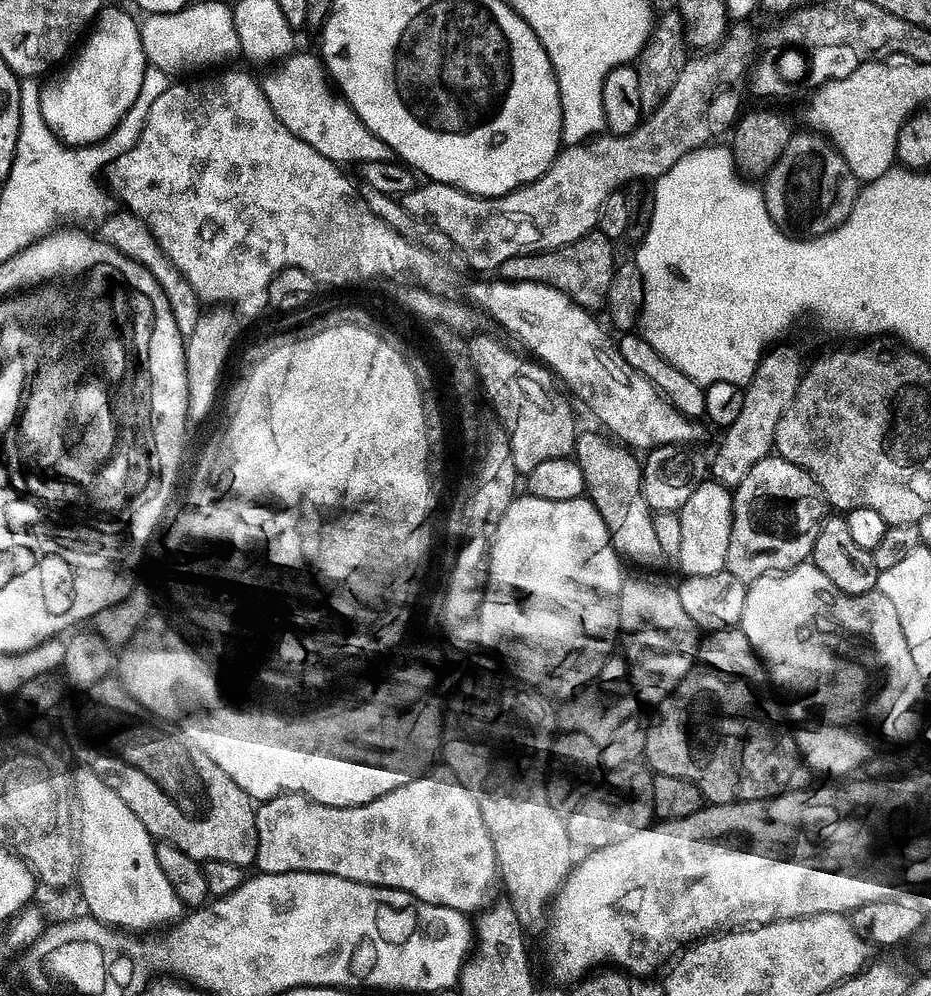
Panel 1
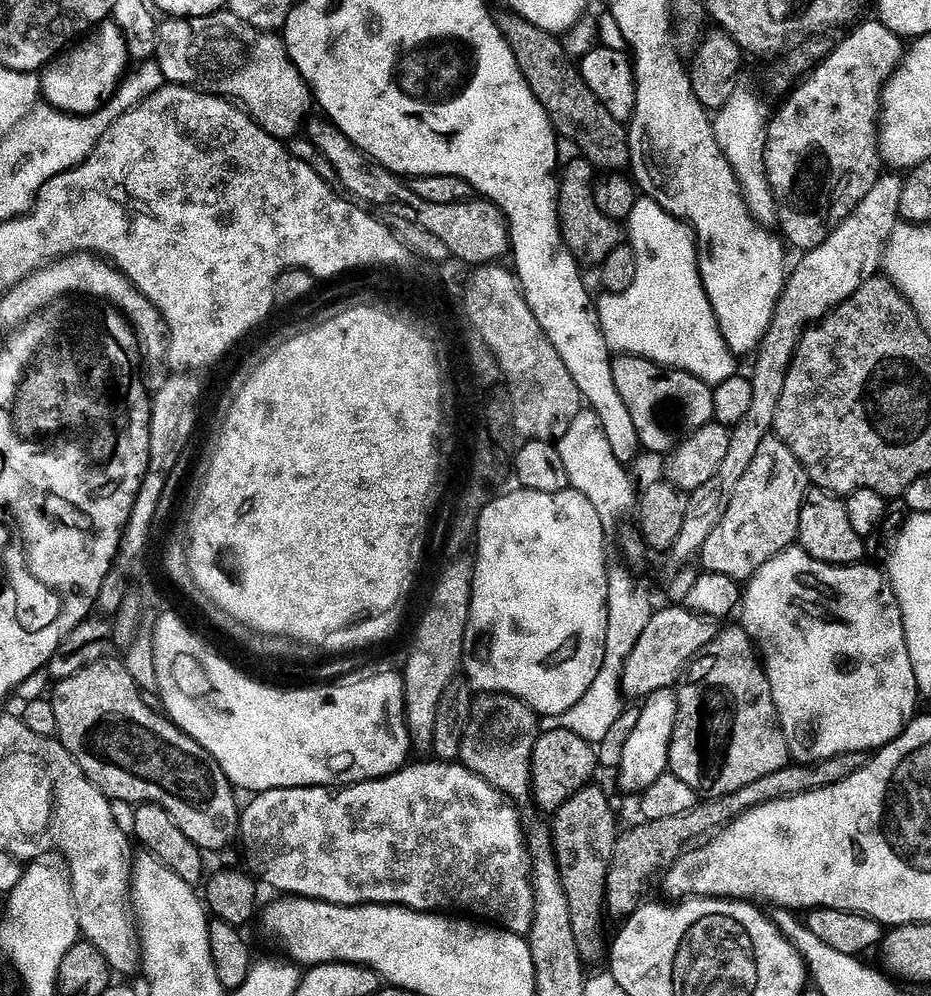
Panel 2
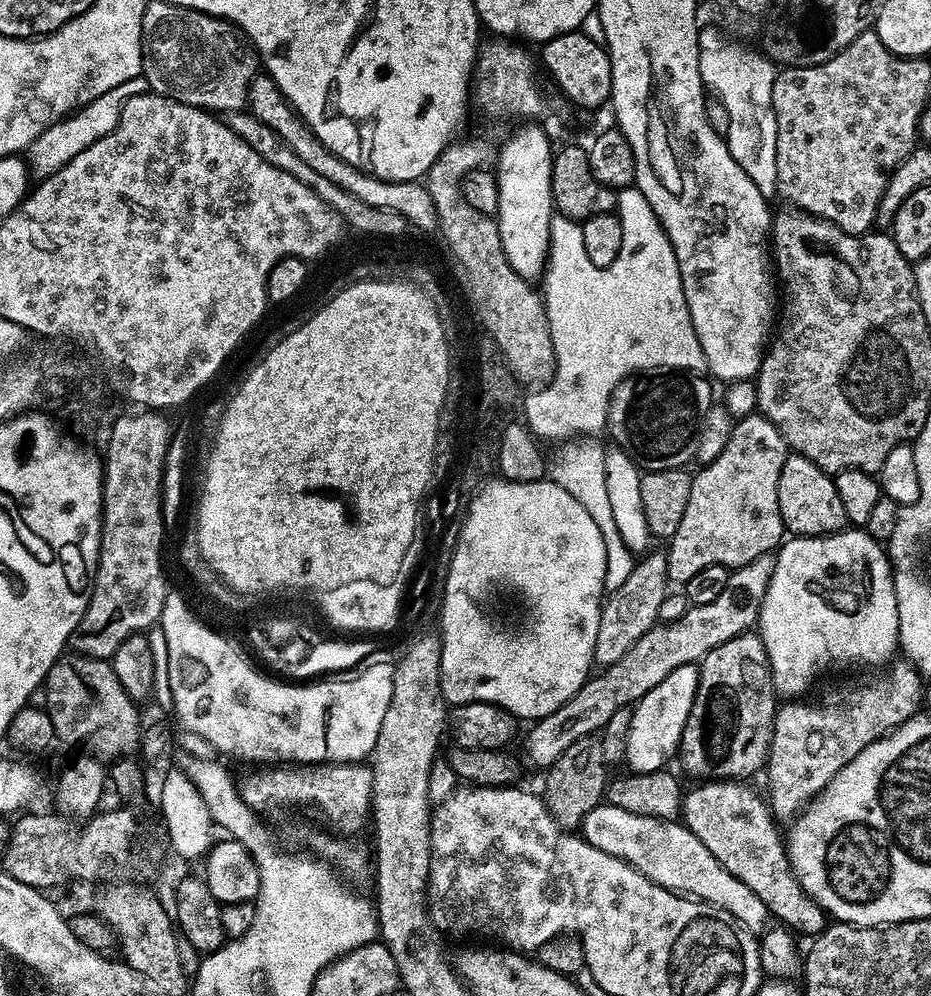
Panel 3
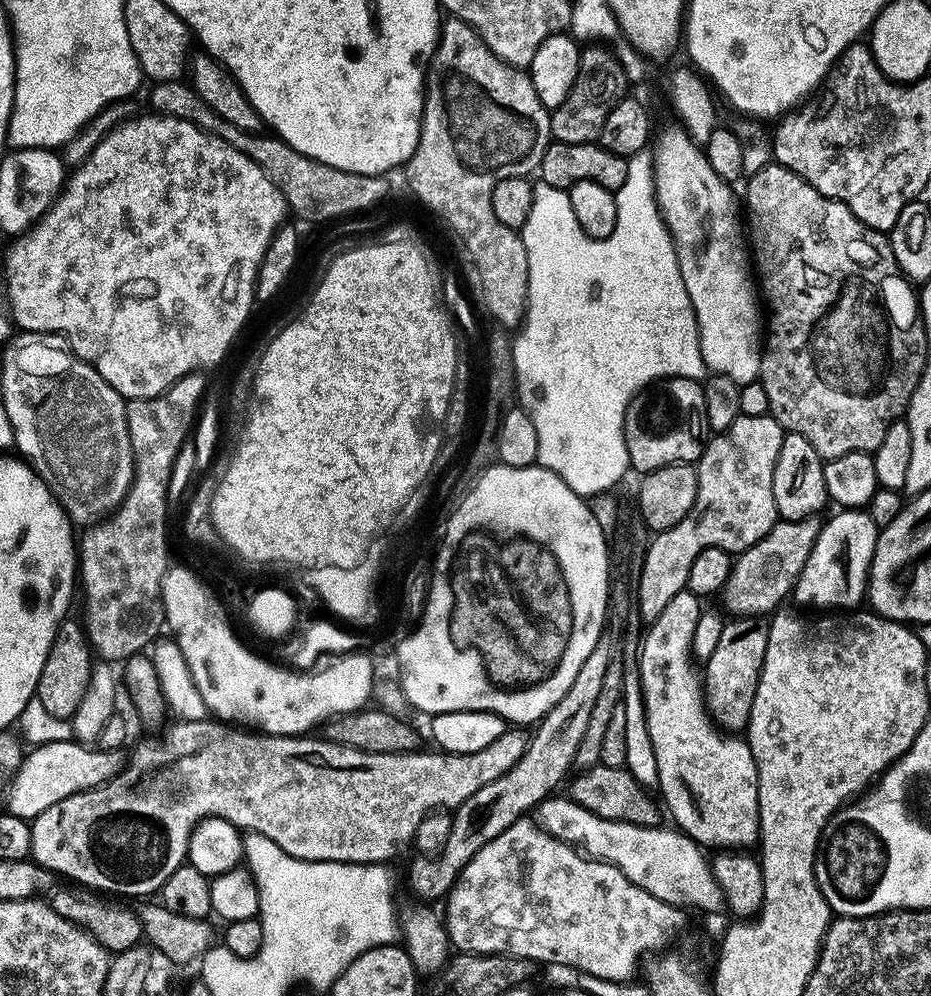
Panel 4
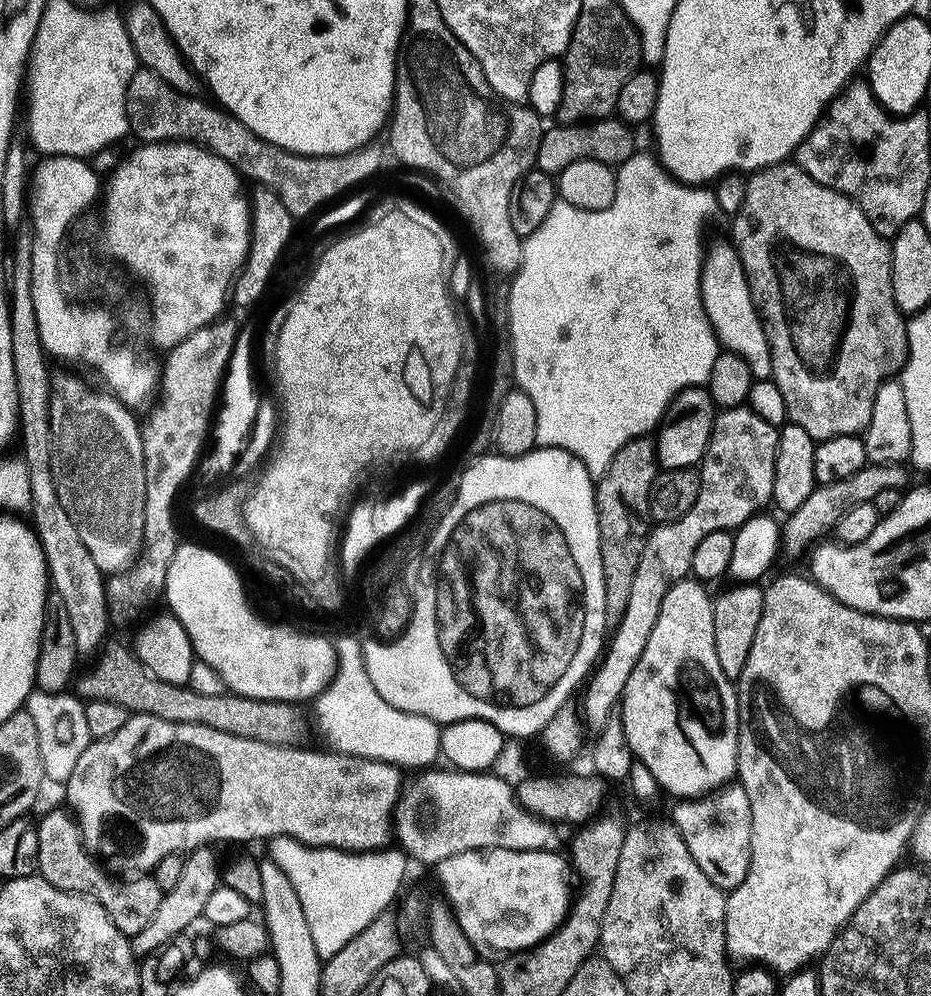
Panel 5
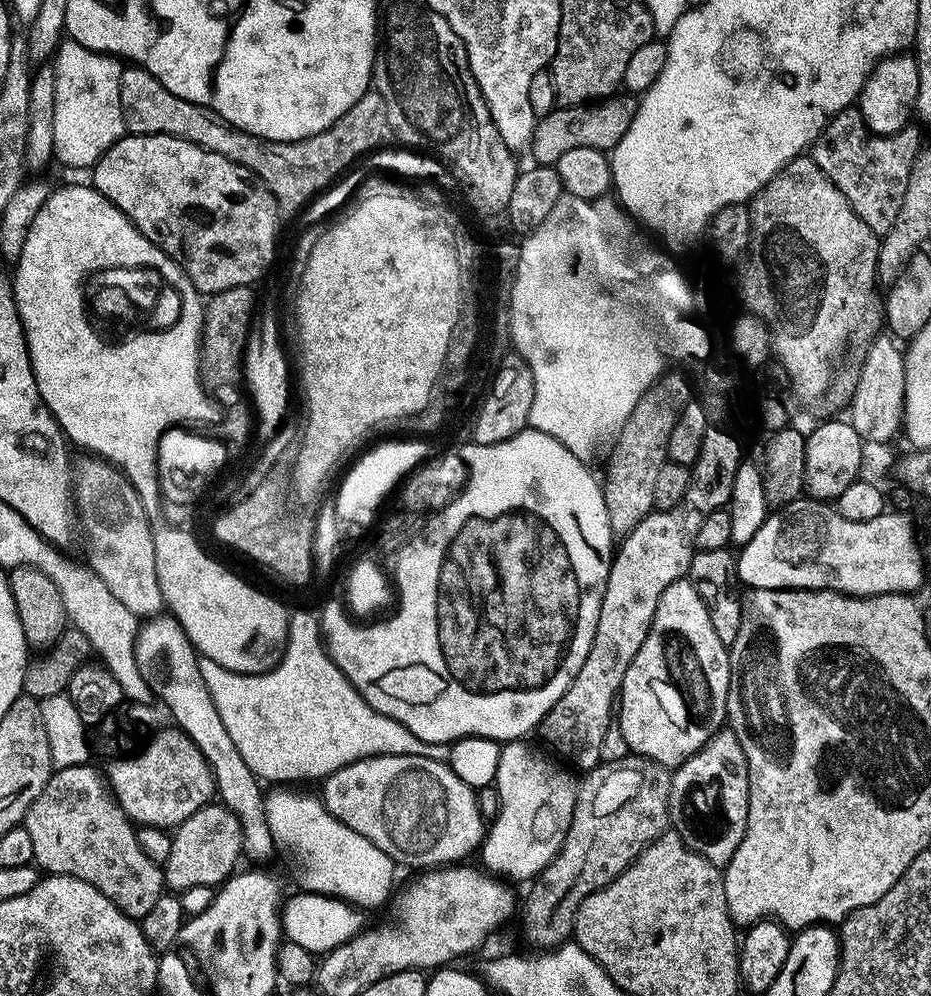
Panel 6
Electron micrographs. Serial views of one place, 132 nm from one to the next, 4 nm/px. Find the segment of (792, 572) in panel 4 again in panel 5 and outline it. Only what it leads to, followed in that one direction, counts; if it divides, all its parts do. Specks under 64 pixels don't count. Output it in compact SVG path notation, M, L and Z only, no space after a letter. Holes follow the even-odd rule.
M869 463L868 467L858 470L858 474L854 474L854 478L819 485L814 490L814 494L810 494L806 506L802 506L802 510L791 513L787 517L788 525L785 523L782 528L783 551L785 553L788 551L792 556L800 556L804 551L807 553L809 549L819 545L827 537L824 536L827 532L835 533L840 527L842 518L850 510L858 510L858 506L875 504L878 494L883 494L886 490L904 492L909 487L906 469L908 468L904 464L876 465Z

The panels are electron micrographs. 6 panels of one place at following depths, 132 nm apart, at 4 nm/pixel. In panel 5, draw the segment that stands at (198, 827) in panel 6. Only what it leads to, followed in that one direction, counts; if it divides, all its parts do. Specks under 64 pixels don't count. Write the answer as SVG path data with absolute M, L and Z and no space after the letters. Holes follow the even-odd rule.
M205 846L196 849L186 859L185 869L182 871L178 884L174 886L164 897L154 914L154 922L142 930L142 934L131 937L132 950L137 957L147 958L165 948L180 936L192 923L203 917L206 902L210 900L212 892L218 891L222 886L222 865L215 856L211 847Z

